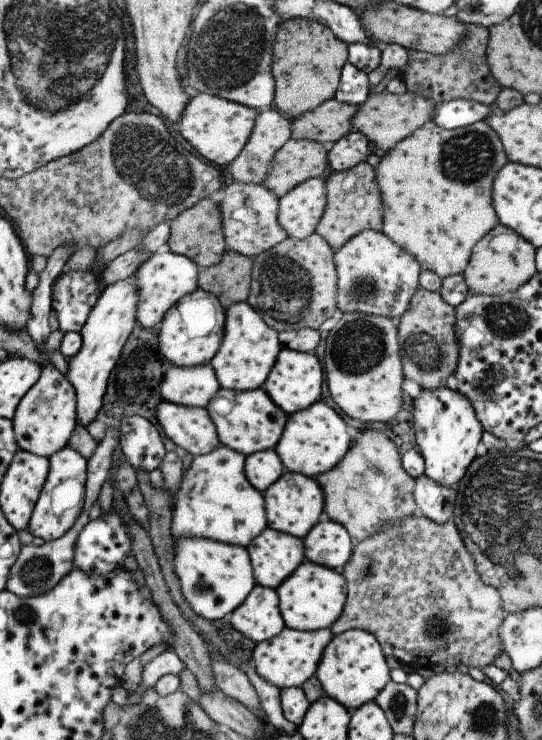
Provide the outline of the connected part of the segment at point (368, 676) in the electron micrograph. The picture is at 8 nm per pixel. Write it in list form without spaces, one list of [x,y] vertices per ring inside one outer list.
[[[349,629],[342,634],[333,635],[323,650],[314,676],[324,696],[335,700],[347,712],[353,712],[365,702],[376,698],[390,681],[389,671],[386,658],[372,634],[360,629]]]

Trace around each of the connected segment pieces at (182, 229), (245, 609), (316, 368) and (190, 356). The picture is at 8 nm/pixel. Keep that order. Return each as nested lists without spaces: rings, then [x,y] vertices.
[[[209,198],[199,200],[194,206],[177,214],[170,222],[170,237],[164,249],[189,258],[198,269],[214,266],[220,262],[221,256],[228,250],[222,226],[219,204],[212,202]]]
[[[259,585],[253,586],[243,603],[225,619],[236,632],[255,644],[274,638],[285,628],[275,589]]]
[[[283,347],[277,354],[274,366],[261,390],[286,416],[307,409],[311,404],[320,401],[323,372],[317,358],[313,354],[301,353]]]
[[[197,287],[194,292],[175,302],[159,322],[155,333],[159,353],[171,365],[179,368],[208,364],[219,350],[224,326],[225,312],[219,300]]]

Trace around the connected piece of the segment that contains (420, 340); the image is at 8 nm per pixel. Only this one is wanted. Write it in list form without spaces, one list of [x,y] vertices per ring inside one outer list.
[[[415,290],[410,306],[399,318],[396,328],[399,356],[404,378],[413,380],[419,388],[441,388],[447,376],[457,368],[459,344],[455,337],[455,307],[443,302],[438,292]]]

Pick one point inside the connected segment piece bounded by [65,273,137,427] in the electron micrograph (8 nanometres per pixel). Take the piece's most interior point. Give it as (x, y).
(109, 324)

